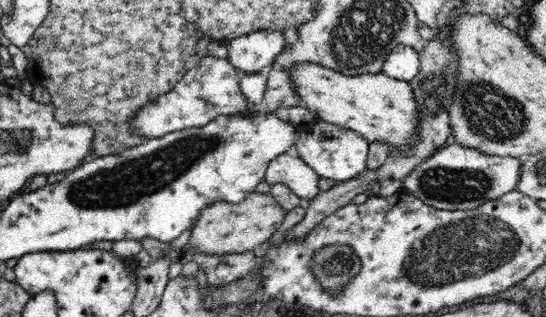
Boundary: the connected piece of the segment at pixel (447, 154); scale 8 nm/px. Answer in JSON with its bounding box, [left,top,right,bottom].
[403,142,523,210]

